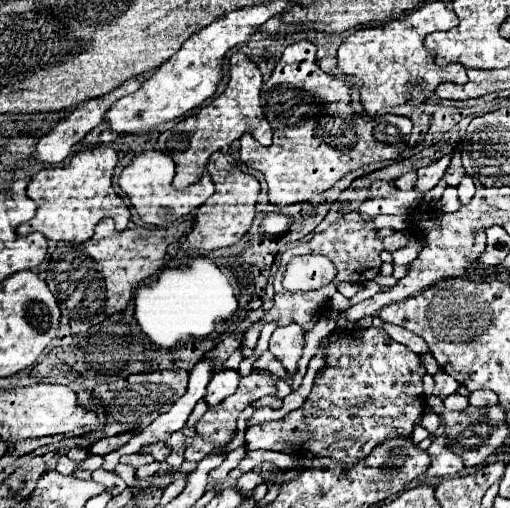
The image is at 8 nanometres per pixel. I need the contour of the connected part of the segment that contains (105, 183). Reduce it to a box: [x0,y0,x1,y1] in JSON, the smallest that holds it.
[18,146,130,244]

